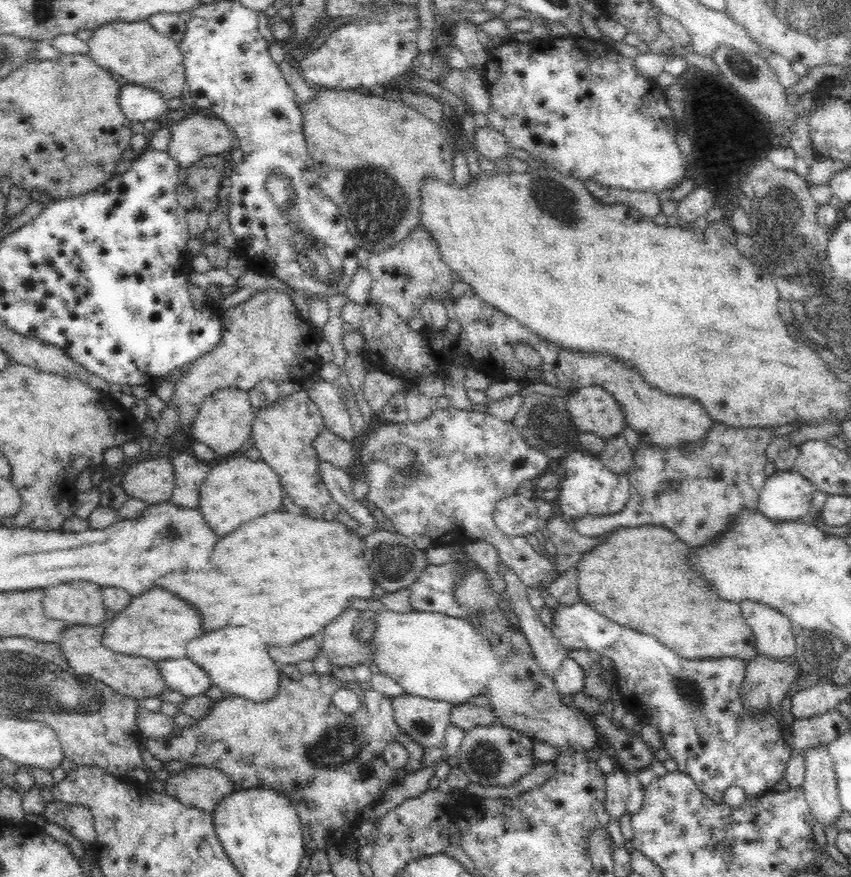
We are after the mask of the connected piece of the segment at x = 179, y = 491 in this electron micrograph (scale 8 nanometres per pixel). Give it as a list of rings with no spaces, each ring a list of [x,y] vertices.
[[[188,452],[170,454],[169,459],[174,467],[174,488],[169,502],[181,508],[198,509],[200,487],[210,466]]]

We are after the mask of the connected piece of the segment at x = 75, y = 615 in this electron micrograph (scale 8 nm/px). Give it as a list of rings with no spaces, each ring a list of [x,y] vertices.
[[[72,581],[46,588],[42,600],[44,616],[63,620],[68,627],[104,624],[107,621],[106,607],[101,591],[100,585],[87,581]]]

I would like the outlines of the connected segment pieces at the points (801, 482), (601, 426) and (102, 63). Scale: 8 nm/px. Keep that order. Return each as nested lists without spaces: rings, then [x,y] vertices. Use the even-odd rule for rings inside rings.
[[[794,470],[767,476],[759,494],[758,510],[773,523],[805,521],[810,512],[814,485]]]
[[[578,387],[562,399],[579,432],[593,432],[609,439],[620,435],[627,426],[619,401],[603,388]]]
[[[110,20],[92,30],[87,44],[88,56],[96,65],[125,78],[130,84],[160,90],[164,101],[181,97],[186,91],[187,79],[179,44],[156,32],[146,20]]]

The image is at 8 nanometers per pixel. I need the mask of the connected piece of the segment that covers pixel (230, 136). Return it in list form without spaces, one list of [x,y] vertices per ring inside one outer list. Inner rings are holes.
[[[190,110],[181,120],[172,122],[167,153],[176,160],[180,167],[187,169],[202,157],[232,151],[238,146],[239,142],[230,124],[226,124],[218,117],[208,117]]]

